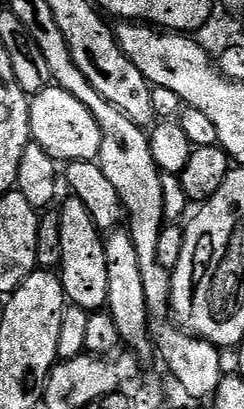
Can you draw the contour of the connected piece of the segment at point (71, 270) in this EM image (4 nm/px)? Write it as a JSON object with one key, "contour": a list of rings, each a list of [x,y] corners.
{"contour":[[[69,198],[65,205],[60,205],[59,211],[61,213],[59,234],[63,241],[59,275],[65,299],[69,304],[79,306],[92,314],[107,305],[107,254],[103,232],[95,226],[91,214],[87,214],[87,206],[83,206],[79,199]]]}

